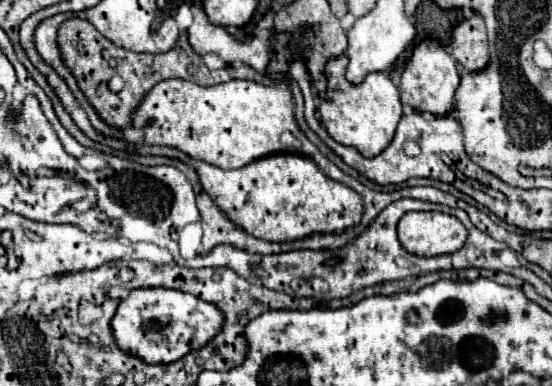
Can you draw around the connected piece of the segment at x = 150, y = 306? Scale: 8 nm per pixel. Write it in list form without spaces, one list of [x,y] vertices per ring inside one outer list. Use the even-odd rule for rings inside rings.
[[[138,288],[120,300],[110,322],[118,348],[146,364],[170,364],[208,344],[210,336],[222,328],[222,312],[192,294],[168,288]]]

